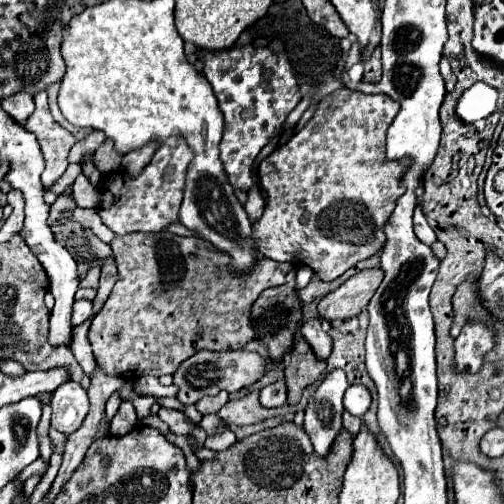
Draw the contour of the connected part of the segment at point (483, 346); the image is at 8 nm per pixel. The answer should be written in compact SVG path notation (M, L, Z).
M467 323L455 339L455 361L459 371L475 373L483 365L483 357L493 349L493 329L483 323Z

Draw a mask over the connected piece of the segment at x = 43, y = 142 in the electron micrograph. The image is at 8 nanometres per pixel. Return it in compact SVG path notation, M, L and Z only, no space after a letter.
M39 91L35 95L35 111L33 115L27 119L25 123L27 131L35 133L43 157L45 157L45 171L41 173L41 183L45 187L53 185L67 169L69 161L69 149L75 145L75 137L63 129L59 123L55 123L55 119L49 113L49 105L47 105L47 93Z

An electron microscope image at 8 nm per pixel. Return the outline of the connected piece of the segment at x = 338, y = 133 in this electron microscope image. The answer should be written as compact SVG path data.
M341 87L319 101L313 119L289 143L259 163L259 181L267 191L267 207L263 217L253 223L253 239L265 257L307 265L323 281L333 281L355 263L381 251L381 245L385 245L383 227L397 199L405 193L401 175L409 169L405 159L385 159L385 131L397 111L397 101L387 95L365 95Z

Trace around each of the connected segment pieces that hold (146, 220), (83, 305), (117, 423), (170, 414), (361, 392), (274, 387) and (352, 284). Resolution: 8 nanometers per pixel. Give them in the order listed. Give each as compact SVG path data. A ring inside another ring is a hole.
M171 135L153 155L153 159L149 161L149 165L137 175L131 177L125 171L115 171L111 179L103 179L97 187L101 193L101 203L99 203L99 217L101 221L117 235L129 235L129 233L159 233L165 227L169 227L171 223L175 223L179 219L179 205L183 199L183 191L185 191L185 171L189 167L193 159L193 149L185 143L185 139L181 139L181 135Z
M75 301L73 303L73 311L71 311L71 323L79 325L83 321L87 321L91 317L93 311L93 303L91 301Z
M123 401L117 415L111 419L111 435L125 435L129 433L133 427L137 427L137 415L135 415L135 407L131 401Z
M161 407L157 415L159 415L159 419L161 419L161 421L165 421L165 423L169 425L171 433L175 433L175 435L191 435L193 425L191 425L191 423L187 423L187 419L185 419L185 415L183 415L181 411Z
M351 385L345 391L345 409L351 415L361 417L369 409L369 405L371 405L371 395L369 389L365 389L363 385Z
M283 379L267 385L265 389L261 389L259 393L259 403L263 407L279 407L287 401L287 385Z
M363 269L355 273L337 291L331 291L321 299L319 315L327 321L345 321L359 315L369 305L369 299L375 295L381 279L381 269Z

